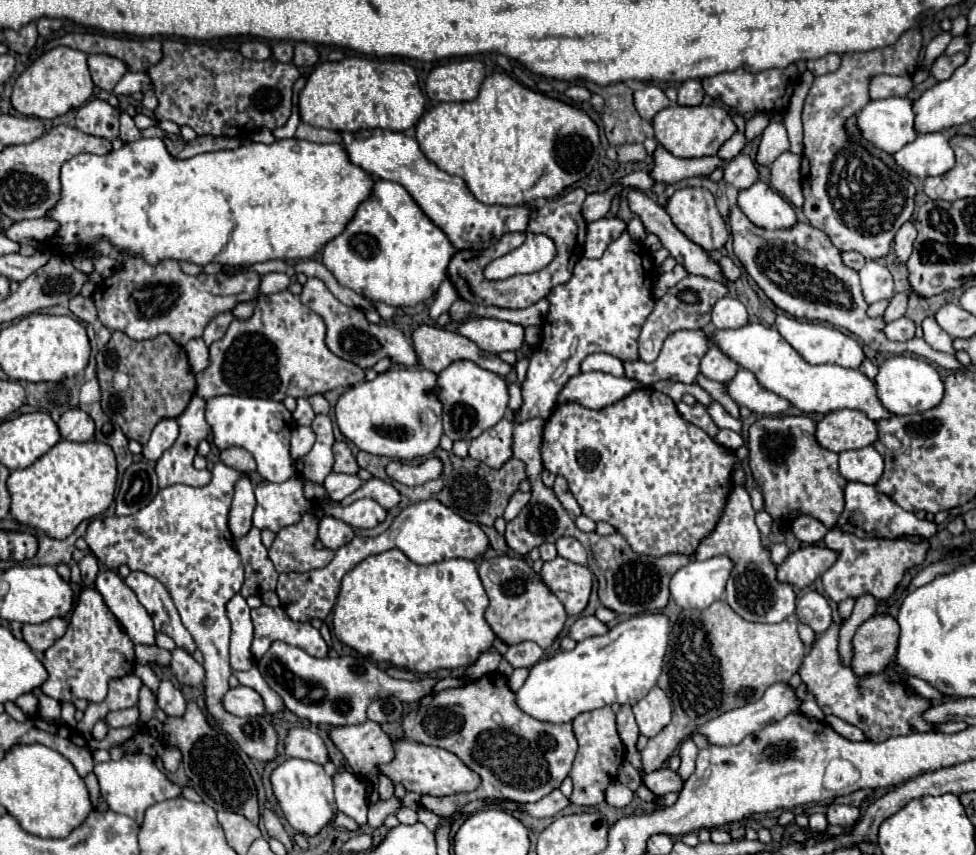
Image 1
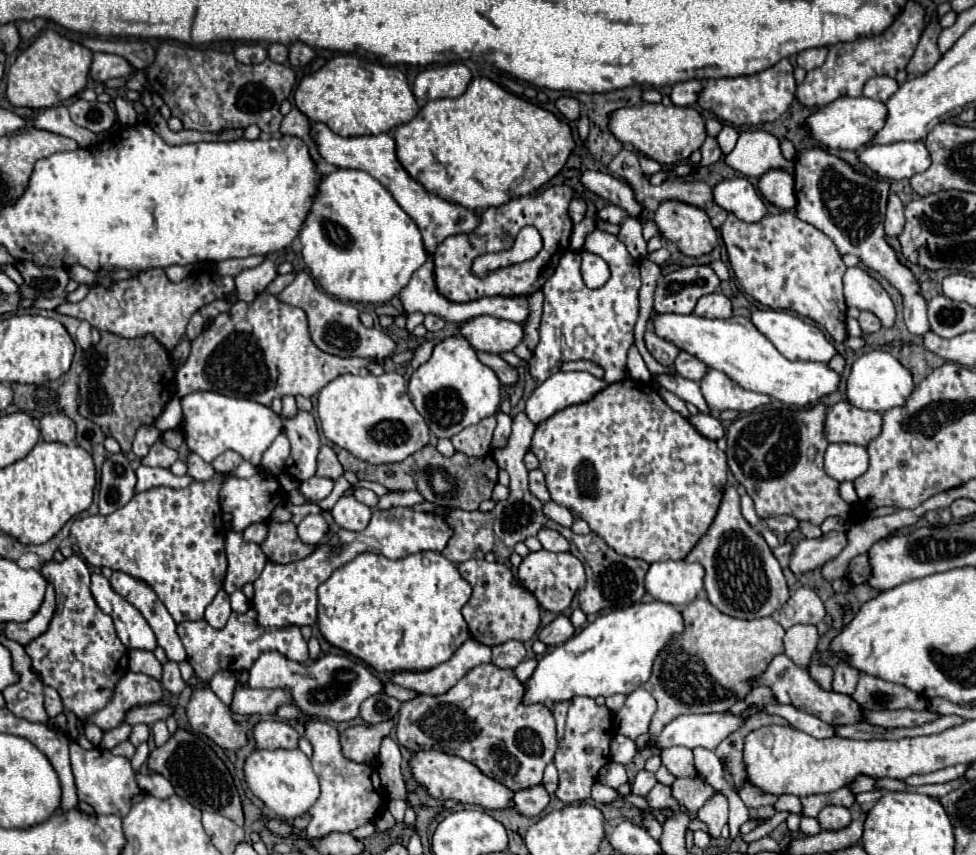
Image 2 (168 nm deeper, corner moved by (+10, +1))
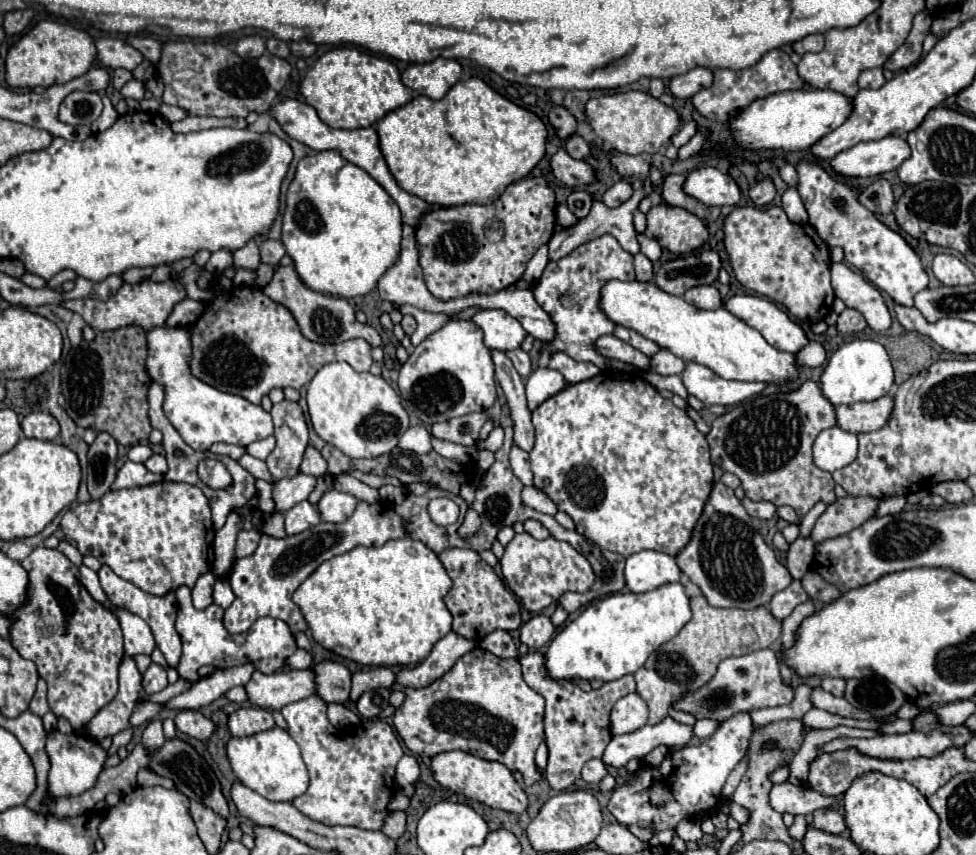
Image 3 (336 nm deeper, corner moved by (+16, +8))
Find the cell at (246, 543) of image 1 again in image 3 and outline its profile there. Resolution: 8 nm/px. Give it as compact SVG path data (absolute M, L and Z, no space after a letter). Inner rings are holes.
M240 530L238 540L236 540L236 558L250 556L256 550L258 540L260 540L258 530Z

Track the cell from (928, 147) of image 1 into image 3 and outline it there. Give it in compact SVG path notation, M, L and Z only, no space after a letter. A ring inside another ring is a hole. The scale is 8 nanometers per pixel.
M888 136L874 142L860 142L830 160L836 174L844 178L870 178L896 170L910 156L904 138Z

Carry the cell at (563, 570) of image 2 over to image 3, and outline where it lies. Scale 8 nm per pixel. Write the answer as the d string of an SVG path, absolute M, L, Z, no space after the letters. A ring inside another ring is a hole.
M522 532L506 544L504 556L500 558L502 576L520 604L528 610L538 614L540 610L554 604L564 592L586 592L594 584L596 576L588 560L576 552L570 544L558 542L554 538L536 540L530 534Z

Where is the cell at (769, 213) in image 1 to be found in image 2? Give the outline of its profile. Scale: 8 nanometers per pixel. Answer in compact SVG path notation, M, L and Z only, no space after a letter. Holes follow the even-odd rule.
M746 177L718 183L714 187L714 201L746 223L758 223L768 215L766 203Z

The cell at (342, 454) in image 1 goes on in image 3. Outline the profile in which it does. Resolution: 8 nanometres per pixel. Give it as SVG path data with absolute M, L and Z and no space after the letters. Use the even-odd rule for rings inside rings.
M312 446L306 448L304 460L300 464L300 472L302 474L310 474L310 476L316 476L316 478L326 474L326 460L322 458L322 454L316 448L312 448Z

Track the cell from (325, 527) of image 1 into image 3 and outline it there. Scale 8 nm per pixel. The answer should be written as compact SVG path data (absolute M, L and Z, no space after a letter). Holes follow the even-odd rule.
M304 500L304 502L298 502L294 508L290 508L284 516L284 528L286 528L286 534L292 536L292 534L300 534L312 526L316 526L320 522L320 516L316 512L316 508Z

